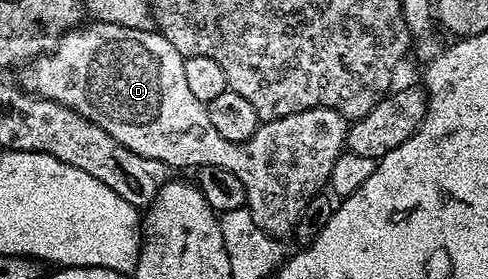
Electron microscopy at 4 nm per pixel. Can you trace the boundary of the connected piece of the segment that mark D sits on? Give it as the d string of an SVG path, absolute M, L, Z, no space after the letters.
M92 20L63 34L60 42L48 53L23 63L18 70L18 85L29 94L54 100L86 116L86 120L98 124L102 132L114 136L118 144L130 148L130 152L138 152L138 156L162 160L170 168L213 166L234 172L234 176L242 180L242 188L246 188L246 207L252 213L255 224L273 236L291 235L298 224L298 216L306 212L306 204L310 204L312 197L328 186L334 160L345 153L349 123L337 110L319 106L260 124L244 142L231 142L220 135L210 122L206 103L190 92L184 61L174 44L155 29L135 30Z

